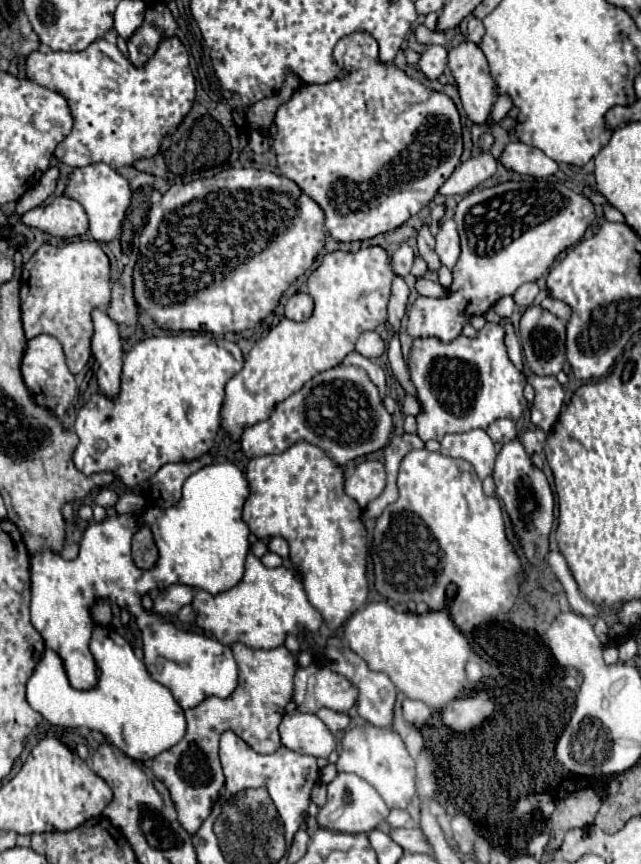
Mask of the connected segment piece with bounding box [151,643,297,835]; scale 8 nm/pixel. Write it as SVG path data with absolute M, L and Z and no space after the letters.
M243 643L231 645L235 661L239 665L237 689L221 699L207 697L197 707L187 709L187 733L185 737L153 759L153 773L169 789L175 803L179 823L187 833L195 833L209 817L219 791L225 785L225 777L219 763L219 737L225 731L234 731L257 753L275 753L281 747L279 723L285 715L285 707L293 695L293 675L297 671L295 657L285 647L275 649L251 649Z

